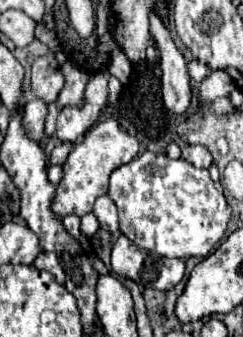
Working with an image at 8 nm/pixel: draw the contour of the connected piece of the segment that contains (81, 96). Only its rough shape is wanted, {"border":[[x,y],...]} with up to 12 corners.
{"border":[[71,62],[61,66],[65,88],[56,100],[60,110],[81,108],[87,72]]}

